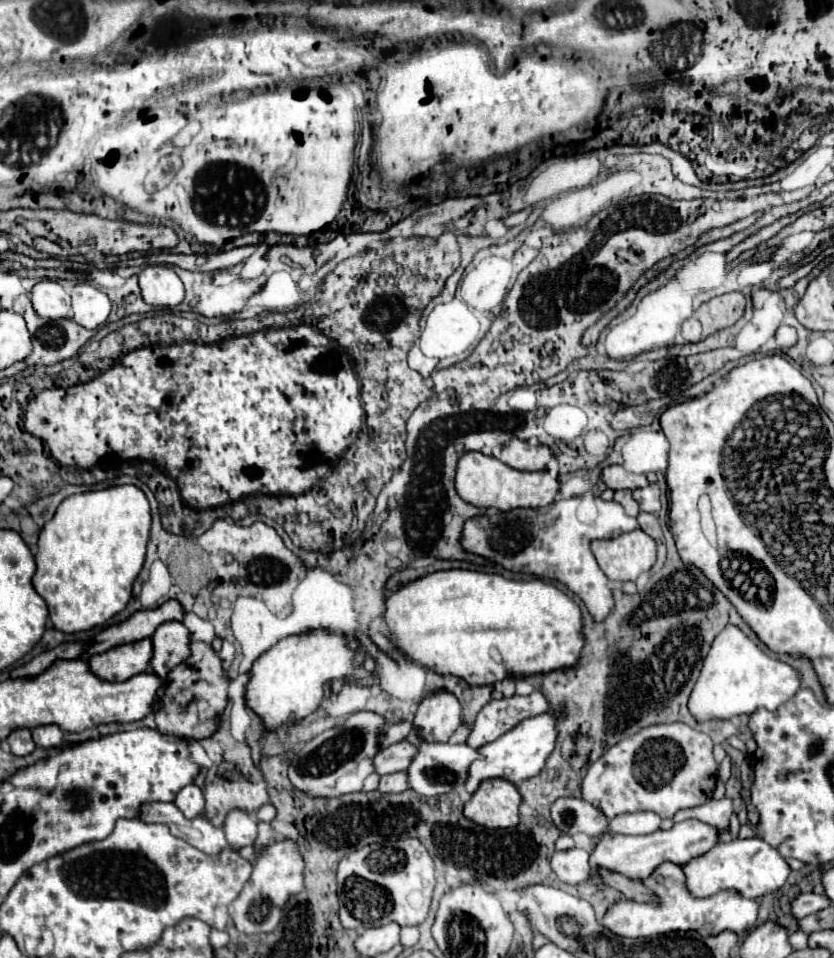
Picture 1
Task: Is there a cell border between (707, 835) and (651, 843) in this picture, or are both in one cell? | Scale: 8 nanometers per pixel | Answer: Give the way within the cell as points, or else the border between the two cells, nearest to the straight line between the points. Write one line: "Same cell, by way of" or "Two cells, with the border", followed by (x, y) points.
Same cell, by way of (685, 837)

